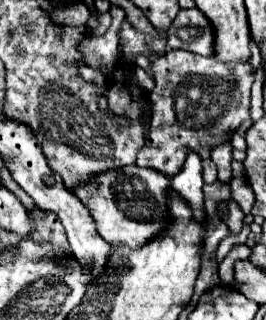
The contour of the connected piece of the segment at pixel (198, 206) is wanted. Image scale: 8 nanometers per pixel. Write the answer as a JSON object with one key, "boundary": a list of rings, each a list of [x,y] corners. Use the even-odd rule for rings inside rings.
{"boundary":[[[190,152],[182,170],[172,180],[172,190],[178,192],[192,208],[196,218],[204,218],[204,196],[202,196],[202,160],[196,152]]]}

